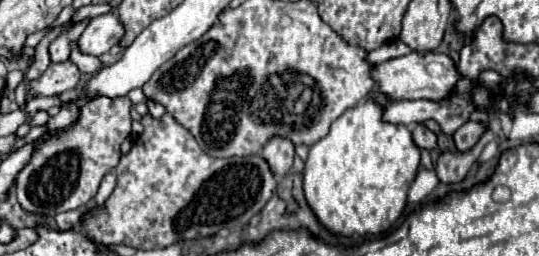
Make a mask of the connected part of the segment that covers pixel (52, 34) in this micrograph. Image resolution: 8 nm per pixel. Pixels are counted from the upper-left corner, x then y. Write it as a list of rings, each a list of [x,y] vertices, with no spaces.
[[[70,21],[47,33],[35,48],[34,61],[27,71],[25,79],[28,81],[35,80],[47,69],[51,63],[48,52],[50,43],[62,32],[69,30],[71,27],[73,27],[73,23]]]

